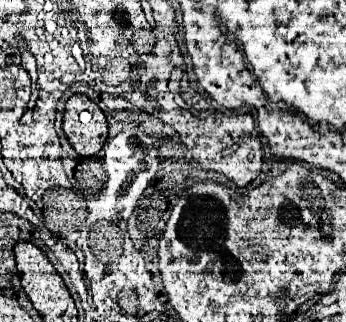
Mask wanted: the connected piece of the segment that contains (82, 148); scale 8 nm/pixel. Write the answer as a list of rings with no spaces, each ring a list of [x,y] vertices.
[[[73,94],[65,104],[63,132],[79,156],[95,156],[107,140],[107,118],[85,94]]]

